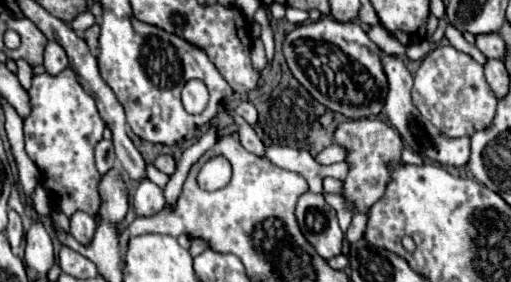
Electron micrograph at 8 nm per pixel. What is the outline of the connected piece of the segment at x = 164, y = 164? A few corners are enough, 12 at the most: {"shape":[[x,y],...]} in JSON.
{"shape":[[160,154],[154,160],[154,166],[164,172],[172,174],[176,162],[168,154]]}

